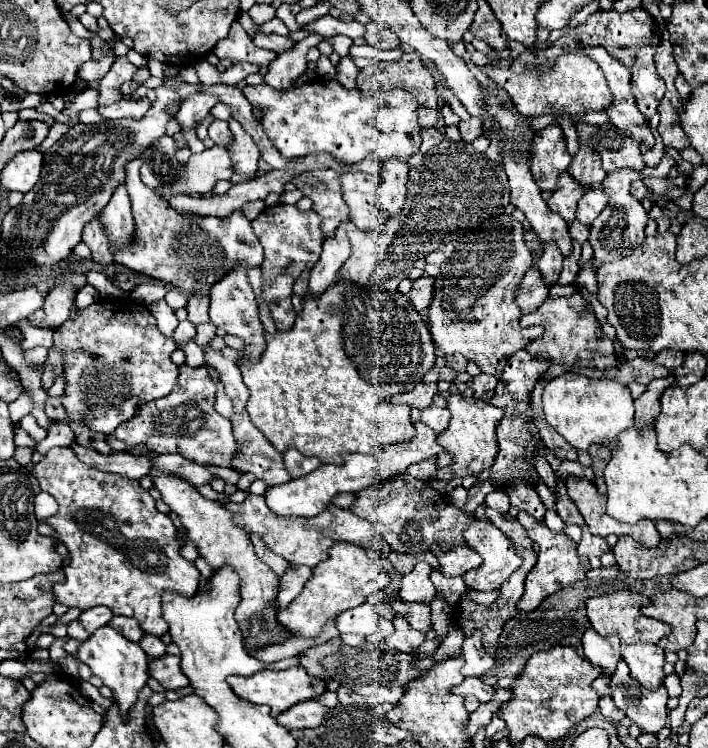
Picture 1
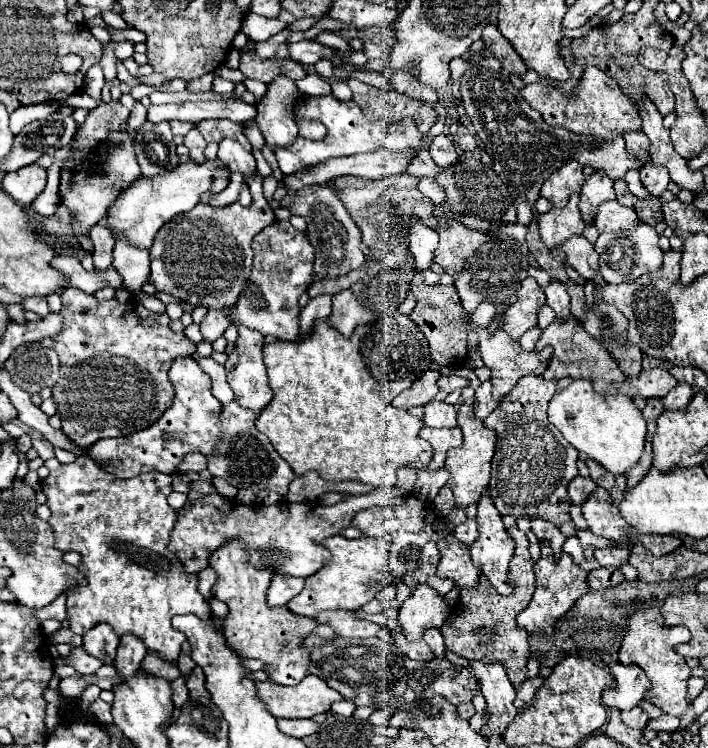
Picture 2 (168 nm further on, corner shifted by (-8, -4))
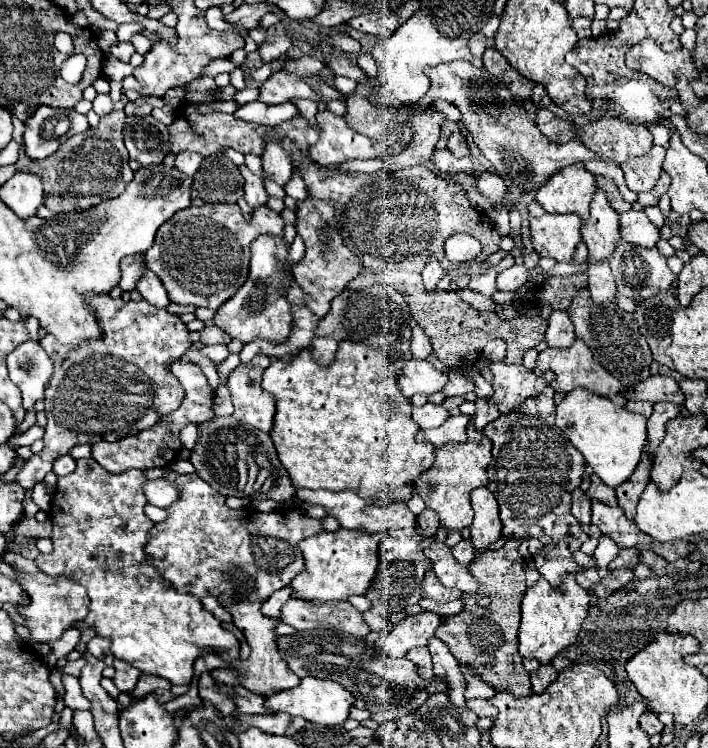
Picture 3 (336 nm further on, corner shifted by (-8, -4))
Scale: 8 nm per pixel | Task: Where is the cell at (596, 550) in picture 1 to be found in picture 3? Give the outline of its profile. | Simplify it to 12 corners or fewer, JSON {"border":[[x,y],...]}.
{"border":[[619,550],[609,570],[639,564],[639,550]]}

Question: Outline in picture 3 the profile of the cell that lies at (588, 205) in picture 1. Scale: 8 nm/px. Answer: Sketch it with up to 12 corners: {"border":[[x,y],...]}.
{"border":[[629,210],[619,214],[623,240],[657,248],[661,238],[645,214]]}

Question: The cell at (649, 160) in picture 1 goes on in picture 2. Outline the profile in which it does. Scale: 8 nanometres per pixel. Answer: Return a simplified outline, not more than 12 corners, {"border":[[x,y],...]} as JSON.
{"border":[[645,164],[641,172],[643,186],[653,194],[669,184],[667,168]]}

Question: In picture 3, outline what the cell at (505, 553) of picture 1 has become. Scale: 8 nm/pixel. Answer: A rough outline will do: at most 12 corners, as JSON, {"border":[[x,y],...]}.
{"border":[[471,492],[471,542],[477,552],[501,538],[495,496]]}

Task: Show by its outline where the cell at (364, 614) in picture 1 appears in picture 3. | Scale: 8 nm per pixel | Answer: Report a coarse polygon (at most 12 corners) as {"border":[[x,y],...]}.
{"border":[[289,598],[281,622],[355,638],[371,632],[347,600],[311,604]]}

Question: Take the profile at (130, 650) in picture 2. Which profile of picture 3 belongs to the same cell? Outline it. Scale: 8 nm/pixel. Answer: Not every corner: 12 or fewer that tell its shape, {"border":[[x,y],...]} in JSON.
{"border":[[123,660],[113,664],[113,684],[131,694],[141,672]]}

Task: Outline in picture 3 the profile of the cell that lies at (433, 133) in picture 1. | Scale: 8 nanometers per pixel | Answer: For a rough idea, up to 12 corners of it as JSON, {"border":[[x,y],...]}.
{"border":[[445,148],[433,162],[447,174],[475,174],[471,158],[455,158]]}

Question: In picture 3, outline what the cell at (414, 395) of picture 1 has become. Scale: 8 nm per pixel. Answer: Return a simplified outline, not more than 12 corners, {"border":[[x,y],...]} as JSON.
{"border":[[411,358],[397,372],[399,390],[411,398],[433,394],[447,374],[427,360]]}

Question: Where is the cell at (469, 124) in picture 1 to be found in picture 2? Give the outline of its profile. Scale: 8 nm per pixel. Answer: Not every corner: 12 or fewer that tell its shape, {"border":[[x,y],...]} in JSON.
{"border":[[461,126],[455,144],[461,150],[477,148],[475,134]]}

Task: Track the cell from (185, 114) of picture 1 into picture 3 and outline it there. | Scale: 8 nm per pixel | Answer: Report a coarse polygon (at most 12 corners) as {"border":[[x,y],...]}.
{"border":[[181,152],[175,158],[175,168],[193,176],[201,166],[201,156]]}

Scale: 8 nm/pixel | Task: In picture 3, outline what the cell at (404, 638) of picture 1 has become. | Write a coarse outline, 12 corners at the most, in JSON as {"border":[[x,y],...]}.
{"border":[[427,648],[409,650],[407,658],[415,662],[417,674],[433,678],[431,656]]}

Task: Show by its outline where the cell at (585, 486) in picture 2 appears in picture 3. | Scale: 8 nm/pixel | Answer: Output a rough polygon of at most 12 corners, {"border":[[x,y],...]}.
{"border":[[579,488],[571,512],[581,524],[591,522],[591,500]]}

